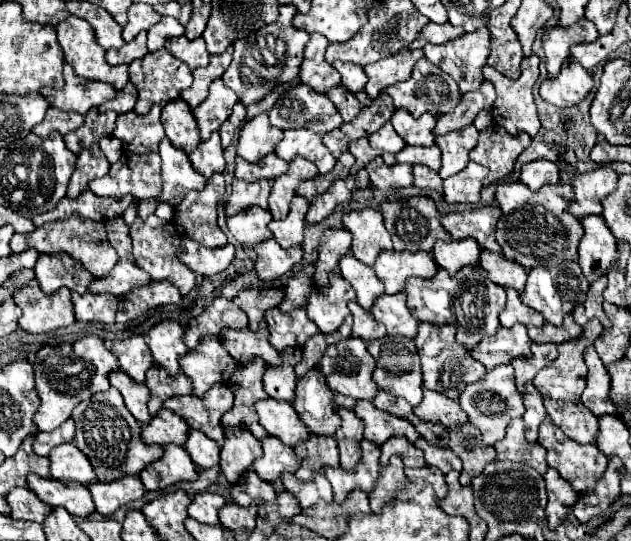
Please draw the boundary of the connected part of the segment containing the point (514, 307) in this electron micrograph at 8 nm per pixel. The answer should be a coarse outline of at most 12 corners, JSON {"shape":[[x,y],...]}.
{"shape":[[508,288],[508,302],[500,324],[532,324],[542,328],[546,320],[540,312],[520,302],[516,290]]}

